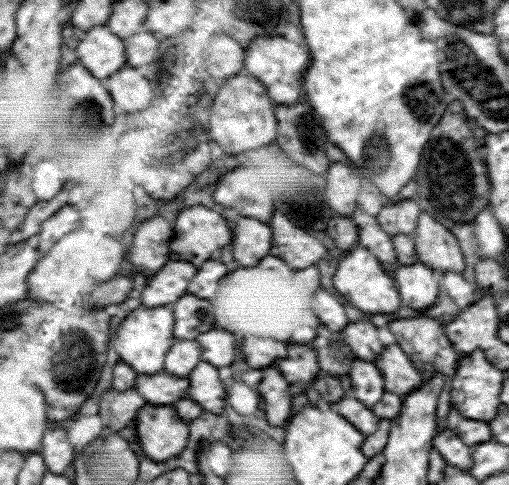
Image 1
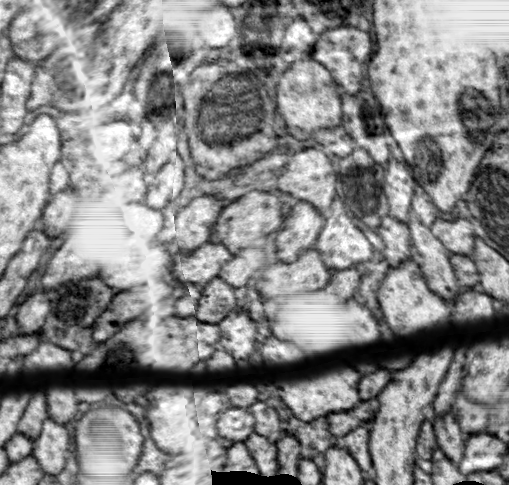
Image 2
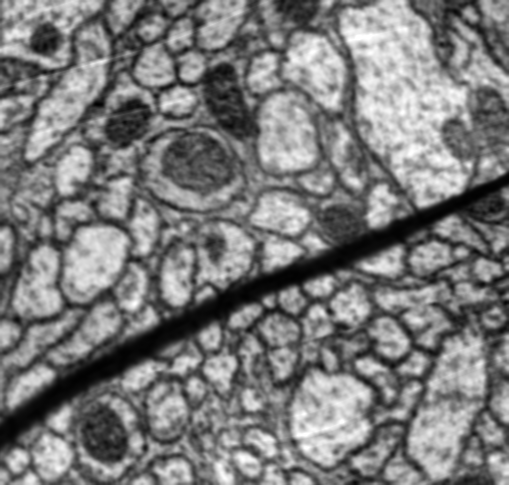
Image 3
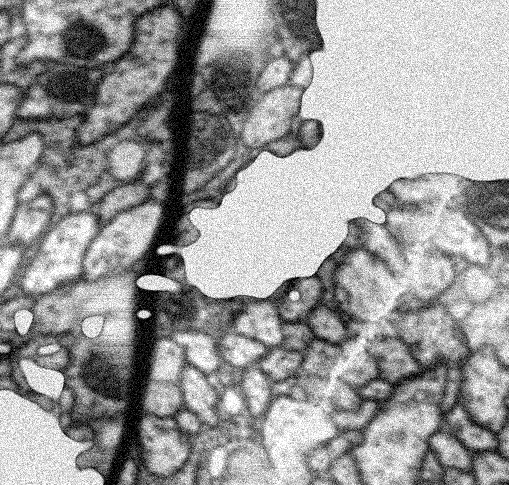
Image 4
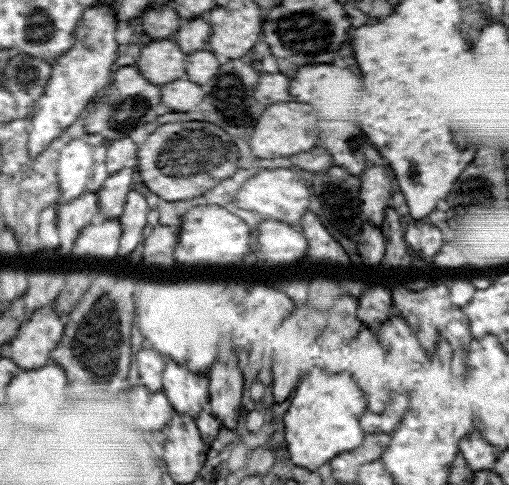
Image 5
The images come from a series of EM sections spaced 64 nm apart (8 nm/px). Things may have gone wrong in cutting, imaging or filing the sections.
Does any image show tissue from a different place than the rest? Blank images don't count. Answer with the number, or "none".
none

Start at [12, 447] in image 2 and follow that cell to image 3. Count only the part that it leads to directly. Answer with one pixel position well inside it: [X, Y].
[18, 461]

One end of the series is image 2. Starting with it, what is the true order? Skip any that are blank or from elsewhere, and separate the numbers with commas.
2, 1, 4, 5, 3

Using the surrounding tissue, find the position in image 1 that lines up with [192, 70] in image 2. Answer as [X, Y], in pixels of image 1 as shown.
[118, 134]

